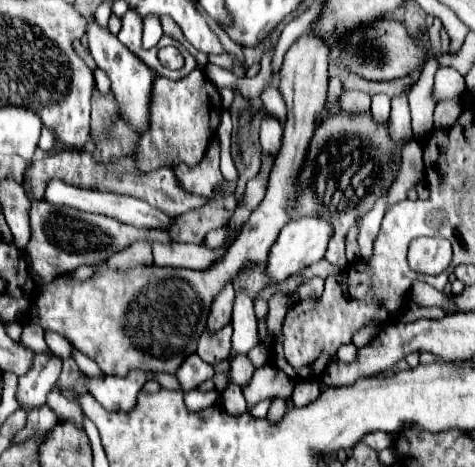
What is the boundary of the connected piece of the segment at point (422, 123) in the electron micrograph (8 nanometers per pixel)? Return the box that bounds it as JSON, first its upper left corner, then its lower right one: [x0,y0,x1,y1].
[408,58,437,138]

